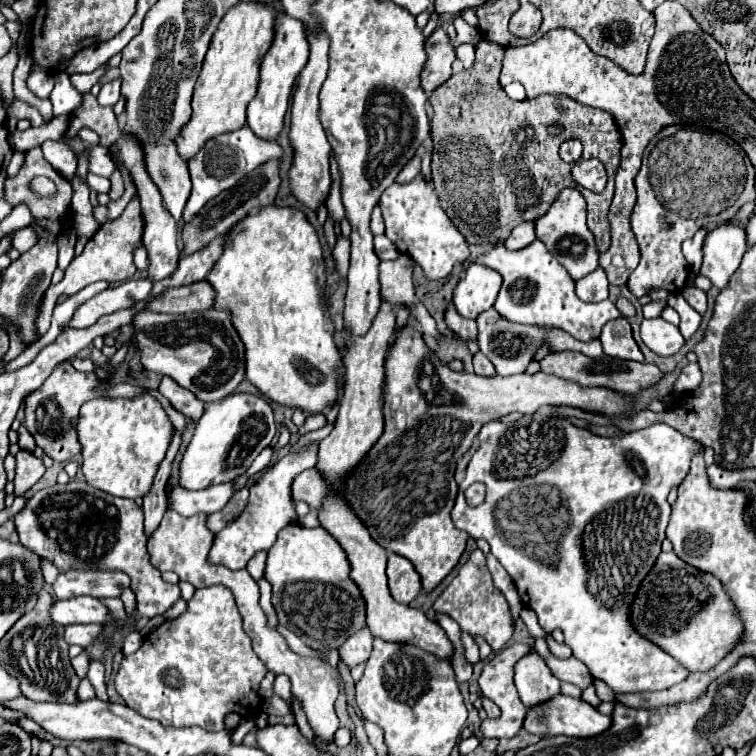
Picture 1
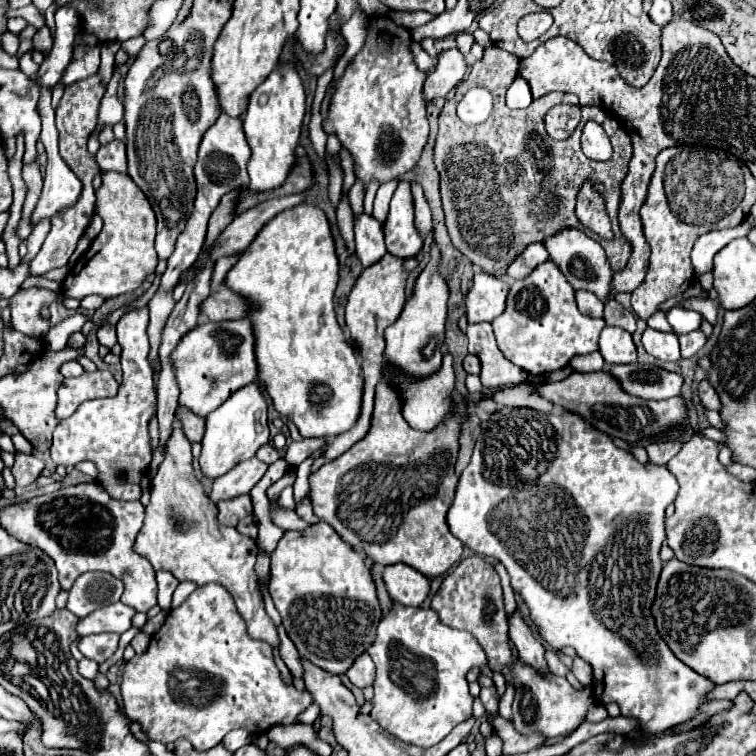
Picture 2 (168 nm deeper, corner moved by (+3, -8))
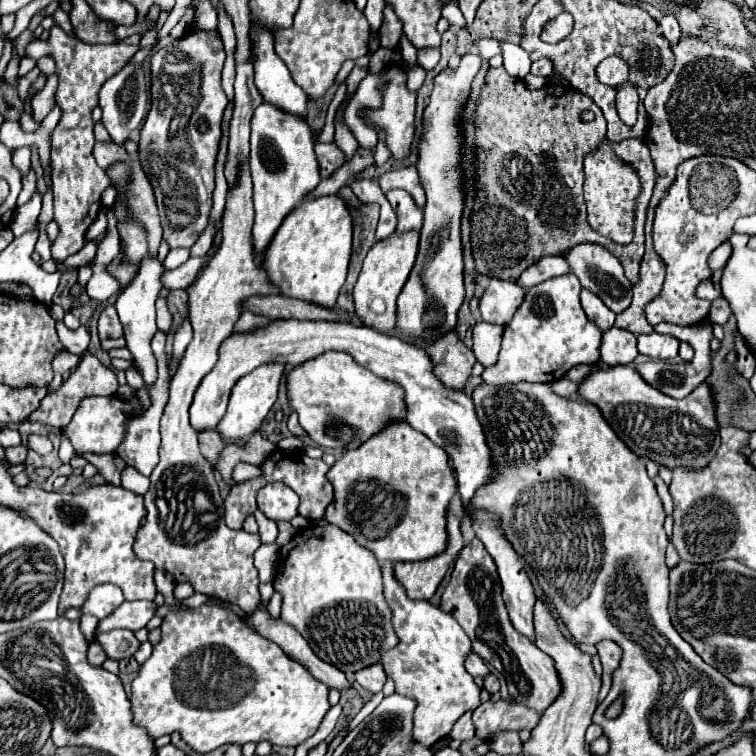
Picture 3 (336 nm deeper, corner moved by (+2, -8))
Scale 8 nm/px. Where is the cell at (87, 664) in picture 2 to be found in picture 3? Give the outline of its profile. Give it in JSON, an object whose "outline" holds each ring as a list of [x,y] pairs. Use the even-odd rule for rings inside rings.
{"outline":[[[92,642],[88,646],[88,662],[94,664],[94,666],[100,666],[104,660],[106,660],[106,654],[104,654],[102,646],[98,642]]]}

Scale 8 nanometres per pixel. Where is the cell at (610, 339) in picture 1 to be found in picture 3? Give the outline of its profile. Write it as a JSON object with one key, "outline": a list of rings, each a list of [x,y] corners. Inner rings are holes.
{"outline":[[[610,328],[602,334],[602,346],[600,346],[600,360],[606,366],[618,366],[618,364],[630,364],[638,356],[636,348],[636,336],[622,328]]]}

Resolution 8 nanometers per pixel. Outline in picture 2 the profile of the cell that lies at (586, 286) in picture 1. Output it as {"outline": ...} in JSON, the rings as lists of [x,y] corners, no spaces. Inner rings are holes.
{"outline":[[[575,292],[577,298],[577,306],[583,314],[591,316],[591,318],[603,318],[603,302],[593,294],[593,292]]]}

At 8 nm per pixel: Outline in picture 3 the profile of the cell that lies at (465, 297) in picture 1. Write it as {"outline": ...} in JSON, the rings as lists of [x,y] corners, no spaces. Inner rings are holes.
{"outline":[[[492,278],[480,298],[482,320],[500,326],[508,324],[510,316],[514,316],[514,312],[518,310],[518,304],[522,304],[522,296],[524,290],[516,282]]]}

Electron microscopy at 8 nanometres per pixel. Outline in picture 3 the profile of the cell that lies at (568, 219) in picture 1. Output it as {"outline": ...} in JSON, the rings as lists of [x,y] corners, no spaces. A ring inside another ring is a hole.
{"outline":[[[576,244],[572,246],[570,250],[566,250],[564,254],[564,260],[568,262],[570,266],[570,272],[580,280],[582,288],[594,292],[596,296],[602,298],[602,302],[612,308],[612,312],[622,312],[630,306],[630,300],[632,300],[632,282],[624,276],[622,272],[622,266],[620,262],[604,248],[604,246],[598,246],[598,244]]]}

